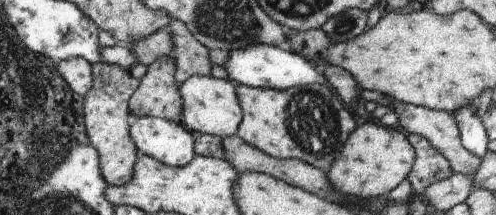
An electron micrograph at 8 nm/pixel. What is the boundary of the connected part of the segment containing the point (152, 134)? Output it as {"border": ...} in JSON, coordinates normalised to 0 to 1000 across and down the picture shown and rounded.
{"border":[[[310,540],[274,544],[266,633],[284,716],[345,772],[373,777],[399,726],[389,619],[353,563]]]}

